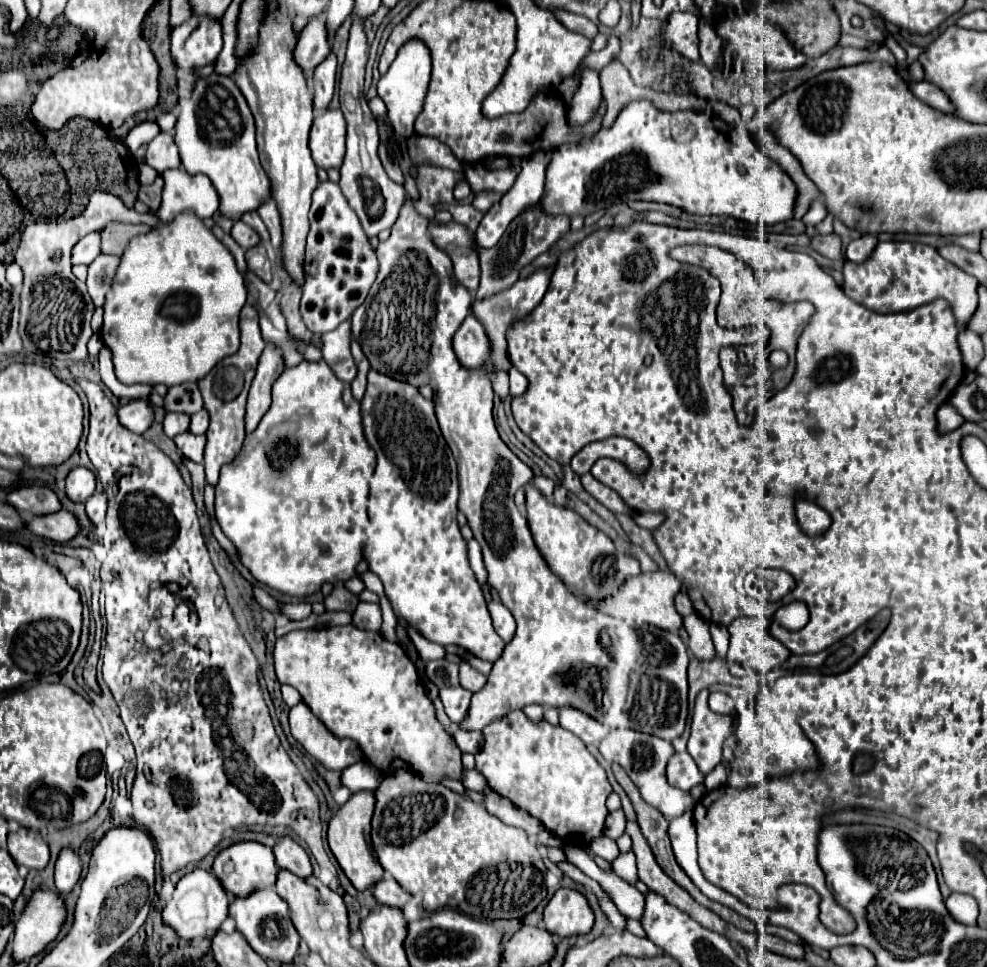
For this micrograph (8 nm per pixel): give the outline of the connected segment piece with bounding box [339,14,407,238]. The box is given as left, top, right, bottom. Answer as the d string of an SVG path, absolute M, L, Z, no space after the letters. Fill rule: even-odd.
M357 14L353 16L353 26L351 26L351 36L349 36L349 46L347 46L347 58L343 64L341 72L341 90L339 90L339 102L341 102L341 112L347 122L347 154L345 162L341 166L341 180L339 186L349 200L349 206L355 210L359 216L359 222L365 230L365 234L377 236L381 230L391 228L393 222L399 216L401 204L407 198L407 192L401 184L395 184L377 154L379 148L379 134L377 134L377 122L373 118L373 112L367 106L365 94L363 94L363 76L365 76L365 64L369 58L367 50L367 36L363 30L363 18Z

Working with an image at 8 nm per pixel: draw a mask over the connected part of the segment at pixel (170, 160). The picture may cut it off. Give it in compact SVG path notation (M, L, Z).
M161 132L149 142L147 164L151 168L155 168L159 174L169 170L169 168L179 168L181 166L179 150L177 150L177 144L173 140L173 134Z

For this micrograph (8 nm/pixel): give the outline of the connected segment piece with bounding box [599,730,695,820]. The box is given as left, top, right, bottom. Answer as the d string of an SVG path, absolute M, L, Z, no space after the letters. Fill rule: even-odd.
M611 730L609 736L599 744L599 752L603 754L603 758L607 762L617 762L629 774L633 784L639 788L643 800L647 804L655 806L667 820L677 818L679 814L683 814L687 808L693 806L695 800L691 798L689 792L667 786L665 766L673 754L673 746L667 740L661 740L657 736L649 736L643 732L635 732L635 730Z

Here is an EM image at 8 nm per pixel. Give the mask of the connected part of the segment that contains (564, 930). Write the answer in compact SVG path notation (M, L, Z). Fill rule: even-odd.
M559 888L545 906L543 922L551 934L569 938L573 934L587 934L593 926L593 912L587 898L573 888Z

